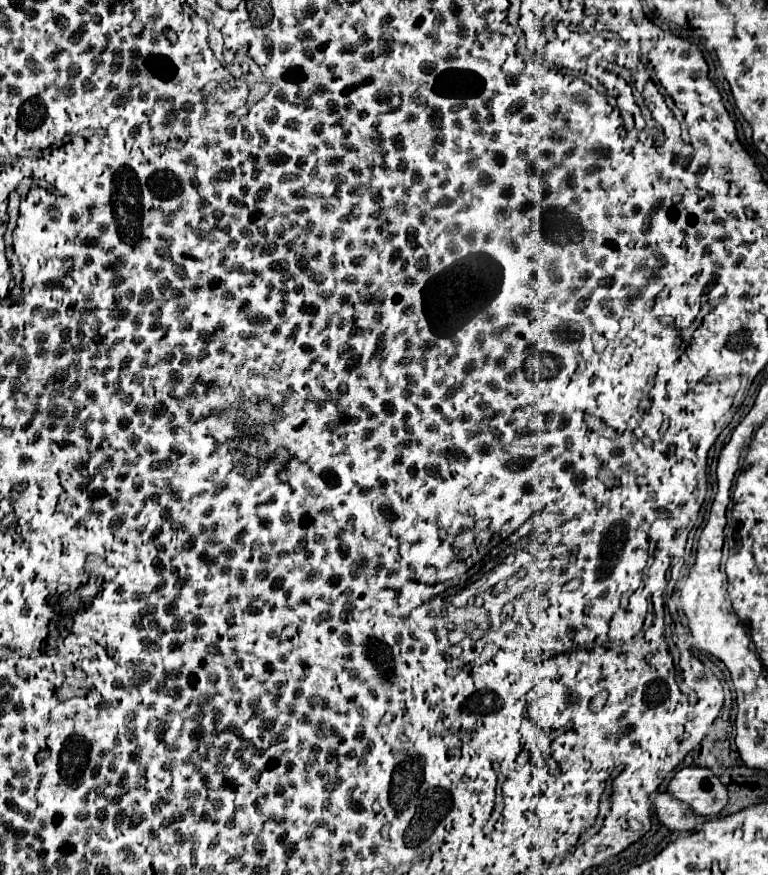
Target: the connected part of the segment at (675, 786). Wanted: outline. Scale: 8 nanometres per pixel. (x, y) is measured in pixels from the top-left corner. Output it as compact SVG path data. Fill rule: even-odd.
M706 767L678 769L668 783L668 793L702 817L720 813L728 799L726 787Z

